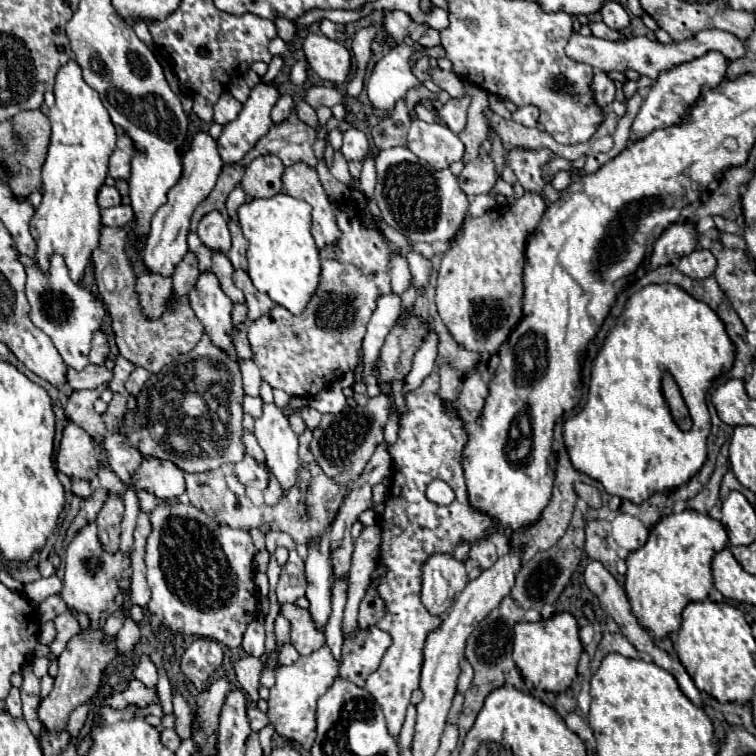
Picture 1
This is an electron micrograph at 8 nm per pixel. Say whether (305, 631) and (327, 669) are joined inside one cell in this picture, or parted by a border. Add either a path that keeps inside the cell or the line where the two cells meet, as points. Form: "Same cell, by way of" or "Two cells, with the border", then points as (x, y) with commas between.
Two cells, with the border (301, 655), (307, 656), (308, 654), (312, 654), (312, 652), (319, 650), (322, 646), (325, 645)

